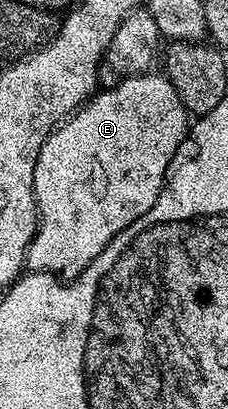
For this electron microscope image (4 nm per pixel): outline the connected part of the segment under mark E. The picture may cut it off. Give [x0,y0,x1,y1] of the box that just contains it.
[26,72,189,280]

